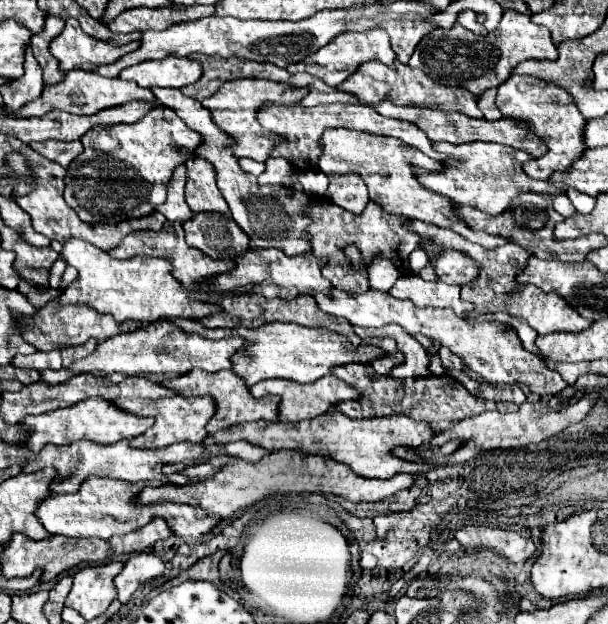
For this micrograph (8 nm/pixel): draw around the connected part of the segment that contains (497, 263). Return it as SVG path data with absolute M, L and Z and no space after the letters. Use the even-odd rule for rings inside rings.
M412 220L410 222L410 230L418 232L422 238L432 238L436 244L456 248L456 250L468 254L470 258L474 258L474 260L478 260L482 264L480 276L472 284L464 286L464 290L462 290L462 298L468 300L468 302L472 302L476 306L476 312L478 314L508 312L512 316L518 316L518 318L528 320L528 324L540 336L550 334L550 332L578 332L578 330L586 330L592 324L590 320L582 318L566 300L562 300L562 296L558 296L558 294L546 294L546 292L542 292L536 286L526 286L526 284L518 284L516 282L518 272L522 272L526 268L526 262L532 256L528 250L522 250L518 244L508 242L508 244L498 246L494 250L486 250L486 248L482 248L478 244L472 244L466 238L454 234L448 228L426 224L426 222L420 220ZM504 264L508 264L508 266L504 266Z

